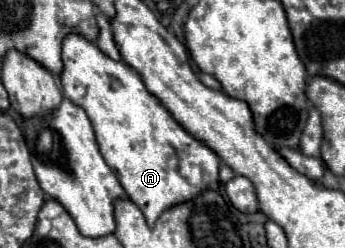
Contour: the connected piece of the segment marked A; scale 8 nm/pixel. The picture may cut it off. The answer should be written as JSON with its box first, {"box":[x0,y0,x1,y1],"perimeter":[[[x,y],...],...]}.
{"box":[59,33,219,227],"perimeter":[[[69,33],[63,39],[63,71],[59,79],[65,97],[85,109],[103,159],[117,173],[127,197],[143,211],[149,227],[165,209],[191,199],[205,187],[219,187],[219,157],[191,137],[145,91],[141,77],[129,65],[113,61],[83,35]]]}

